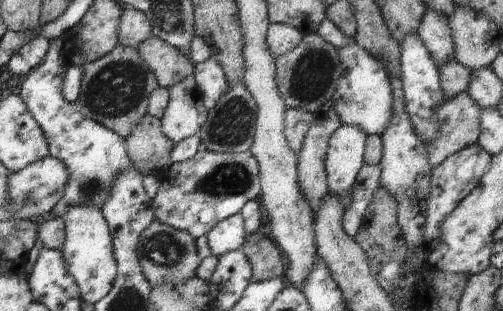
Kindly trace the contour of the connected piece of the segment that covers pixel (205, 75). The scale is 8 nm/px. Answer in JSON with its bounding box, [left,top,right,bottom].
[192,56,229,110]

